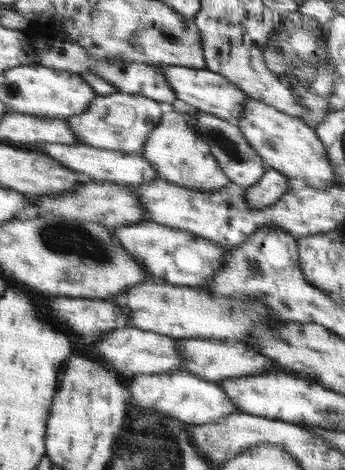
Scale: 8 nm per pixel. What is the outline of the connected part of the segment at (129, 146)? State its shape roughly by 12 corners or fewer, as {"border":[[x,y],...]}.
{"border":[[97,96],[65,118],[77,143],[140,153],[165,106]]}

